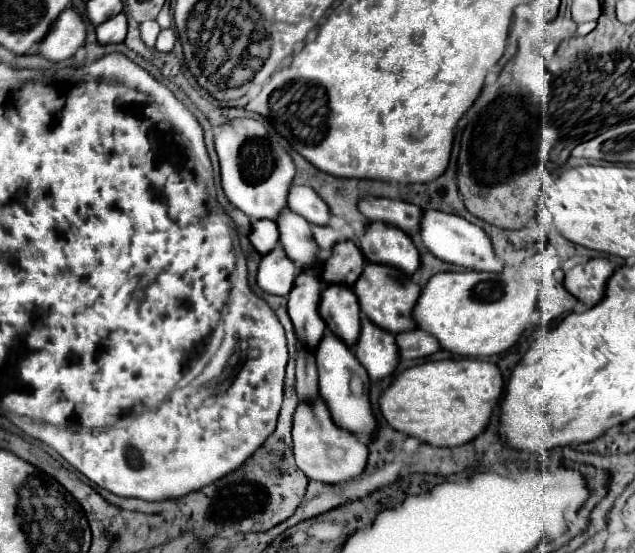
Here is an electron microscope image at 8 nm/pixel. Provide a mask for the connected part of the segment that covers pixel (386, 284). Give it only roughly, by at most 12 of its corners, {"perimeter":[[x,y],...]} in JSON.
{"perimeter":[[369,263],[353,291],[383,331],[417,329],[421,287]]}

